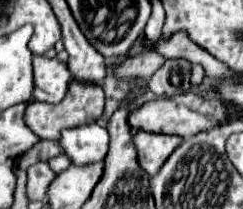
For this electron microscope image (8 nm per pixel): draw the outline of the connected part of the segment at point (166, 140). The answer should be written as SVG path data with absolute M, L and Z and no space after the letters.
M138 131L134 135L134 143L138 147L138 161L142 163L142 169L148 175L156 175L166 161L166 155L170 155L170 151L182 143L182 137Z

